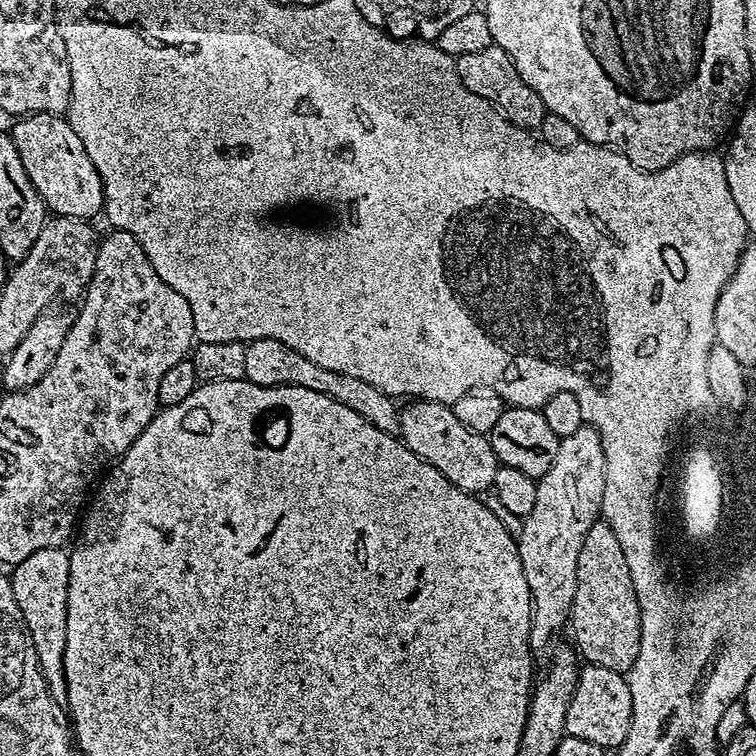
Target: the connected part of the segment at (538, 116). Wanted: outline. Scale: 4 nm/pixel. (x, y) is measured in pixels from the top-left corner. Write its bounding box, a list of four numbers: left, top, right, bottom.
[455,44,546,130]

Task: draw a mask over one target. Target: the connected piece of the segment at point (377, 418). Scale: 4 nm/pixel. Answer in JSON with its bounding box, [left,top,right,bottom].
[244,338,400,433]

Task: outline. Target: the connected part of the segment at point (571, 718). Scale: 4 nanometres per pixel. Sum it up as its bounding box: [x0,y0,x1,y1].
[566,663,632,750]

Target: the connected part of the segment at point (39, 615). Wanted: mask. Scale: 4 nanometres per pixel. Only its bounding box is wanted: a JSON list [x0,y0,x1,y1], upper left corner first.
[10,548,70,702]

